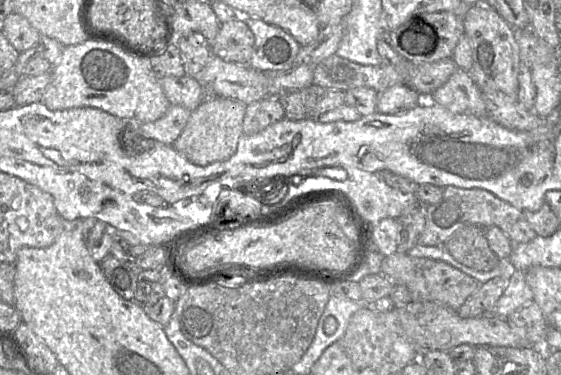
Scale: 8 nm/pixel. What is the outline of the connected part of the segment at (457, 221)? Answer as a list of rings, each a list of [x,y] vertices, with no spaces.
[[[447,186],[443,189],[442,199],[438,203],[425,206],[426,225],[418,240],[419,245],[442,246],[453,233],[468,225],[477,225],[485,229],[497,226],[507,234],[513,245],[527,243],[537,236],[523,211],[485,189]]]

